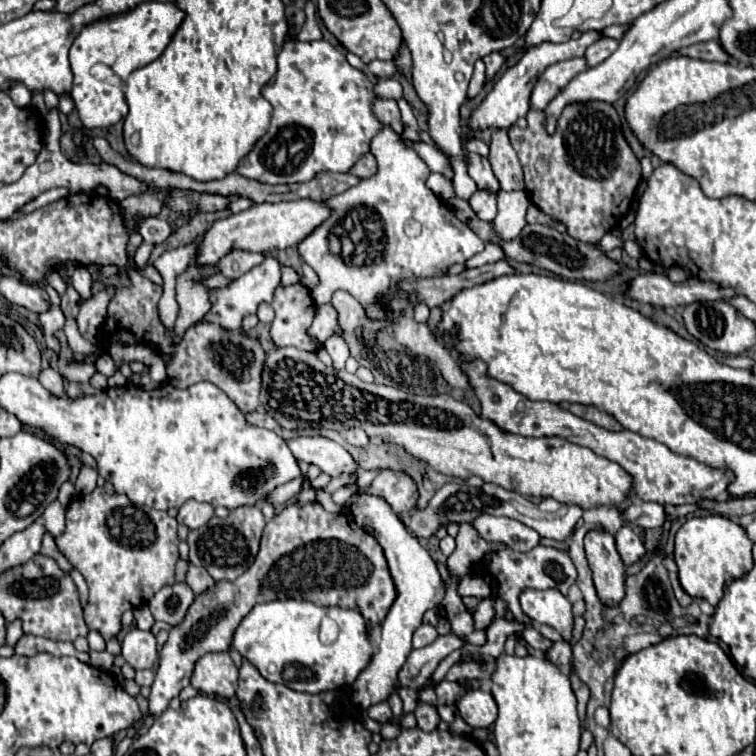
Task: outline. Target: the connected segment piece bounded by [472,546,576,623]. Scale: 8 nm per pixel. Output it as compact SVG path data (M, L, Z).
M536 546L530 552L516 552L512 548L502 548L496 552L488 550L482 560L472 564L472 570L482 574L484 578L488 578L492 582L496 594L508 602L514 618L526 623L531 620L522 612L519 600L516 600L516 596L524 588L536 588L536 590L556 588L556 590L560 590L560 594L568 596L570 586L576 584L576 566L572 564L572 558L566 552L550 548L550 546Z

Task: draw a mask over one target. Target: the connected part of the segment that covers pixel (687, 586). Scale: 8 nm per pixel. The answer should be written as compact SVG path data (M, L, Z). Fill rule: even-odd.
M708 514L690 518L680 526L674 541L674 560L678 564L682 588L692 598L704 598L716 606L724 596L726 582L740 578L740 574L748 574L752 570L752 544L754 542L748 538L746 530L726 516Z

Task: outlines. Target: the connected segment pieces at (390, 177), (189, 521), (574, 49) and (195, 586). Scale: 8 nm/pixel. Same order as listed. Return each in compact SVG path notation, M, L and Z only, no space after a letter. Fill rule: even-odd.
M384 124L382 130L372 138L370 152L378 162L378 172L370 178L362 178L360 184L352 186L350 190L330 198L328 206L332 208L332 216L298 244L300 258L304 258L304 262L310 264L320 278L320 284L312 290L312 300L316 304L328 304L330 296L336 290L346 290L366 308L368 316L374 322L362 328L362 340L374 338L378 330L388 326L389 313L380 302L380 294L386 292L388 286L410 276L440 276L452 264L466 262L474 254L484 250L484 240L480 240L480 236L476 236L472 228L468 228L468 224L460 222L448 208L448 204L442 202L426 186L430 170L412 148L404 146L400 134ZM358 206L370 208L380 216L382 234L386 236L380 262L372 262L366 266L346 264L340 254L332 254L328 238L332 228Z
M188 500L180 512L178 512L178 522L186 524L188 528L200 528L204 526L210 518L214 516L214 506L204 504L204 502L196 502L196 500Z
M584 32L578 40L568 40L568 42L562 42L562 44L540 44L536 48L530 48L516 66L508 68L500 78L498 82L494 82L492 90L486 94L486 98L478 104L476 110L472 110L470 118L468 118L468 130L470 130L470 136L476 134L476 132L482 132L482 130L496 130L496 128L510 128L518 118L526 116L528 110L530 110L530 92L532 92L532 86L536 84L538 76L544 72L546 66L550 64L556 64L560 60L568 60L568 58L576 58L576 56L584 56L586 48L596 42L600 38L600 32Z
M190 564L188 572L186 572L186 582L196 594L202 594L204 590L208 590L214 584L214 578L204 568L196 568Z

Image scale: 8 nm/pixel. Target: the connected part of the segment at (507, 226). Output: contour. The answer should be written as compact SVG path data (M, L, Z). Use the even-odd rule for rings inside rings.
M498 192L498 216L492 222L492 228L500 240L514 240L526 226L524 214L530 206L526 192Z

